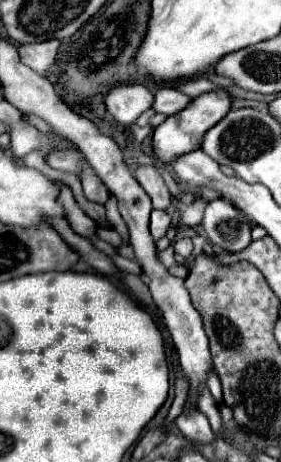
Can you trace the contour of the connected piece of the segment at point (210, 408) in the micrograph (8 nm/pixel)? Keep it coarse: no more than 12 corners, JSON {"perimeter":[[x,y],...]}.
{"perimeter":[[209,389],[199,397],[199,411],[209,419],[213,433],[221,431],[219,409]]}

